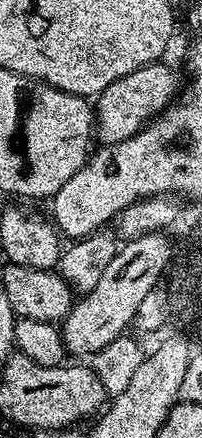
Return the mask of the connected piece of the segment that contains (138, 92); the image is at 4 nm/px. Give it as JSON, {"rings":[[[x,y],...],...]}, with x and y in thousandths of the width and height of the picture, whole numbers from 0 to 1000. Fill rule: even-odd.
{"rings":[[[782,139],[678,155],[678,164],[599,174],[599,183],[559,183],[559,192],[540,192],[540,201],[505,205],[465,226],[480,315],[510,333],[569,333],[639,320],[886,221],[896,185],[856,153],[807,148],[802,139]]]}

